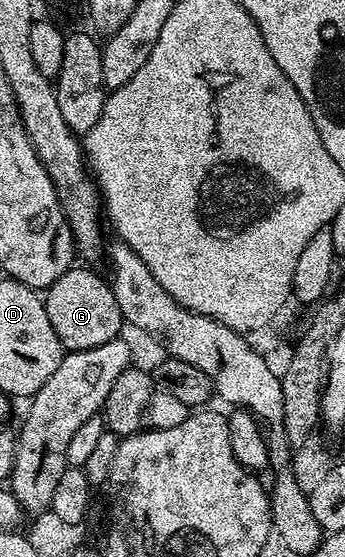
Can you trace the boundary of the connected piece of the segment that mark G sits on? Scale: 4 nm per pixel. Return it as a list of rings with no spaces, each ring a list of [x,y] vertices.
[[[72,266],[52,286],[45,289],[44,299],[48,310],[48,322],[52,322],[52,330],[56,330],[56,338],[60,338],[66,352],[92,350],[96,346],[104,346],[104,342],[119,339],[124,321],[120,314],[120,306],[116,306],[116,294],[111,290],[105,275],[97,276],[93,267]]]

